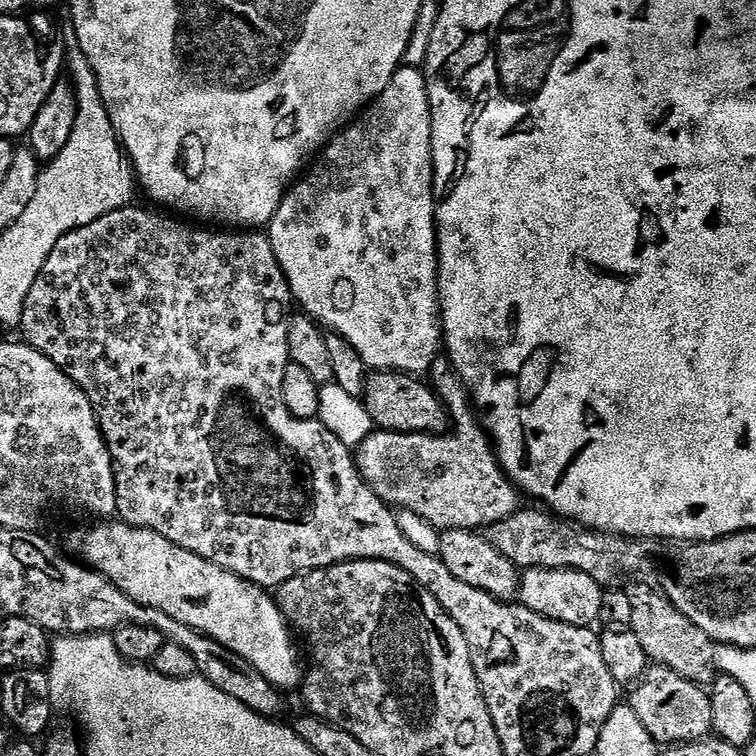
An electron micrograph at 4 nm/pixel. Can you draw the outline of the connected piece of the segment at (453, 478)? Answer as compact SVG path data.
M437 358L432 363L431 376L432 393L440 400L447 413L450 430L443 434L373 430L360 443L360 447L355 449L356 468L360 477L370 486L370 490L374 490L374 494L378 494L378 498L382 498L393 510L418 514L418 518L430 522L430 526L440 529L441 532L486 530L494 522L502 522L502 518L510 518L521 511L521 493L500 467L494 445L488 433L484 431L484 425L478 419L476 409L472 407L468 390L459 374L452 368L452 363L446 358Z

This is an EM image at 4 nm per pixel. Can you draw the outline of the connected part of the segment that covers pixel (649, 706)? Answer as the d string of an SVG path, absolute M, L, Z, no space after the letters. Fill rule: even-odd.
M649 667L631 692L634 714L638 714L642 726L646 726L650 738L654 738L657 745L693 744L695 740L706 740L713 735L708 692L669 668Z

